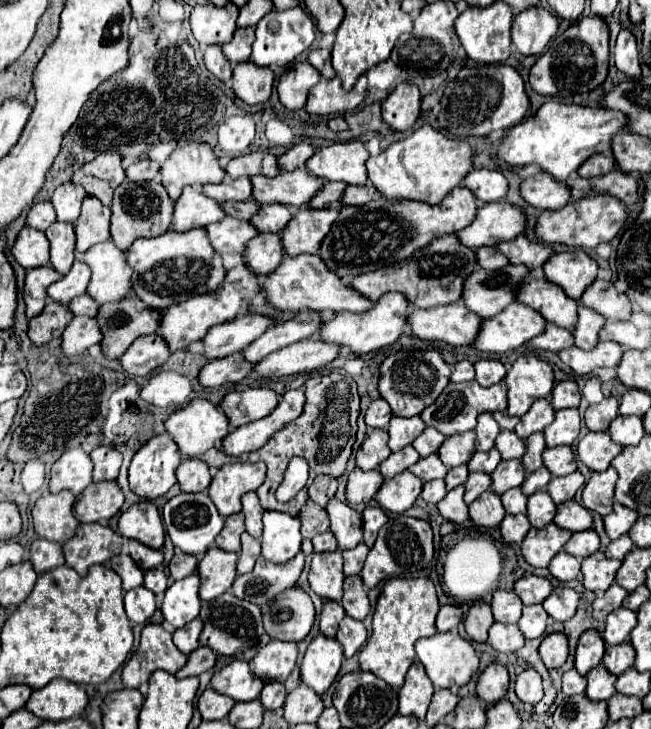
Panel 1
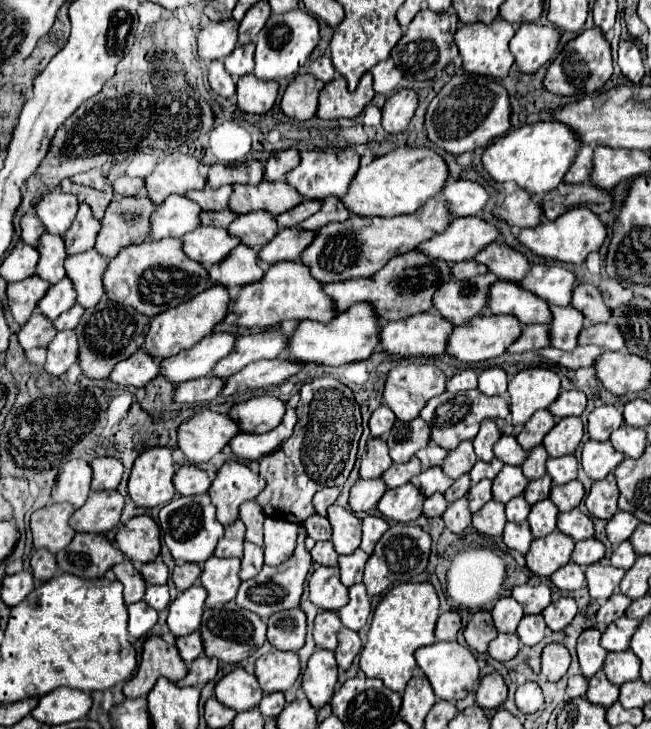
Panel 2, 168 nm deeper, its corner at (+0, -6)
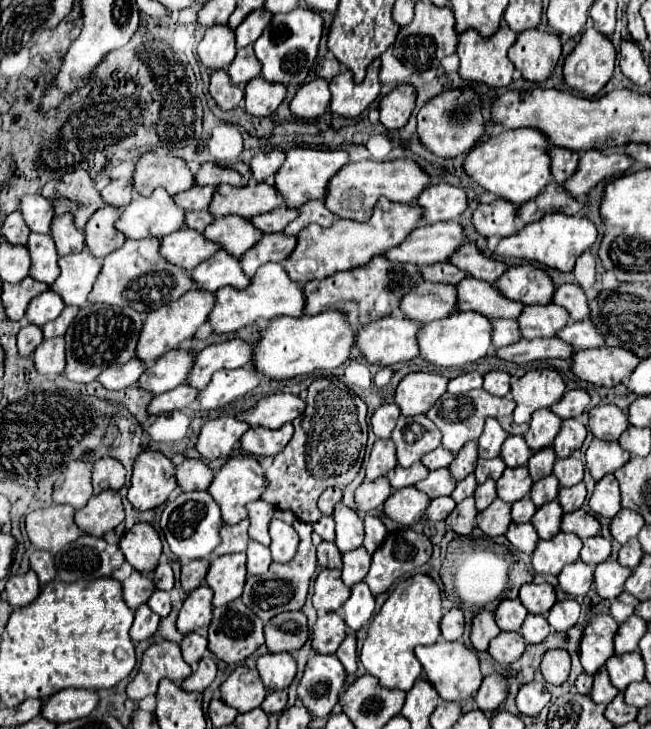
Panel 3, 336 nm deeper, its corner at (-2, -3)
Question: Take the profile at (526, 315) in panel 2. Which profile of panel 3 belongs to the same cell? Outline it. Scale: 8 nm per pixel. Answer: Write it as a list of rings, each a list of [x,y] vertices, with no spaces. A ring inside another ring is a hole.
[[[464,277],[456,285],[456,311],[476,311],[488,319],[516,319],[522,311],[522,305],[514,305],[514,301],[504,301],[504,297],[498,297],[498,293],[494,293],[494,289],[490,289],[490,285],[486,285],[484,281]]]

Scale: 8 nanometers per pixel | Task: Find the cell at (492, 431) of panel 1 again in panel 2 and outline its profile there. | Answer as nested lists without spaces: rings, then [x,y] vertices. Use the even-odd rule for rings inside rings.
[[[484,420],[480,424],[480,432],[478,436],[474,438],[474,450],[476,450],[476,456],[484,462],[492,460],[494,458],[494,452],[492,452],[492,446],[496,444],[496,440],[500,438],[500,430],[496,426],[494,420]]]

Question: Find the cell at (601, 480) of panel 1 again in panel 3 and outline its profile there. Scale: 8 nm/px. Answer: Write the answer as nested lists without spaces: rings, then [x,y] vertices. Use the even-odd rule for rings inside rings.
[[[606,475],[596,483],[596,489],[590,497],[590,507],[594,513],[604,517],[614,517],[622,505],[620,505],[620,489],[614,475]]]

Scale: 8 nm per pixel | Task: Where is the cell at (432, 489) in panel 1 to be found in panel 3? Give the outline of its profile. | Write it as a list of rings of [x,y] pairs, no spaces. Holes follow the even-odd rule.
[[[438,497],[434,501],[430,501],[428,509],[426,509],[426,519],[428,521],[442,521],[448,517],[448,513],[456,507],[452,497]]]

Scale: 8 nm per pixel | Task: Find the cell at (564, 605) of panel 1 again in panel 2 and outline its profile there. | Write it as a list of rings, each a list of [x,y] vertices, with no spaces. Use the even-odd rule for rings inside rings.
[[[560,596],[560,600],[556,600],[544,608],[542,616],[550,630],[564,630],[574,620],[576,612],[578,612],[576,600],[570,596]]]

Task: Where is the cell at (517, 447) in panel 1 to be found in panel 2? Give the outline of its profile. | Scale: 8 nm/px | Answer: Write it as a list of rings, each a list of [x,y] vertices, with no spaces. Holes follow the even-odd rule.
[[[502,436],[494,444],[494,454],[496,458],[500,458],[504,464],[510,464],[510,466],[522,466],[522,462],[526,460],[526,450],[522,450],[516,438],[512,436]]]

